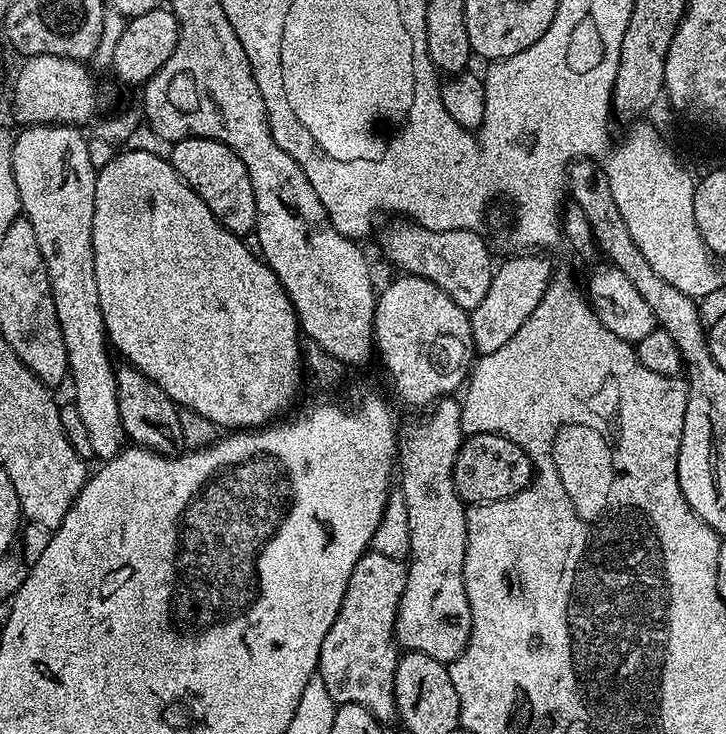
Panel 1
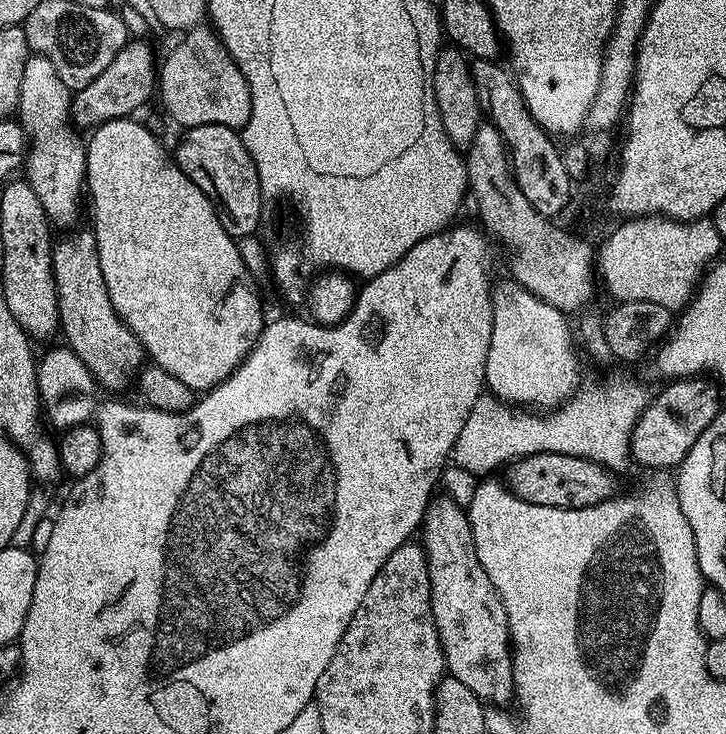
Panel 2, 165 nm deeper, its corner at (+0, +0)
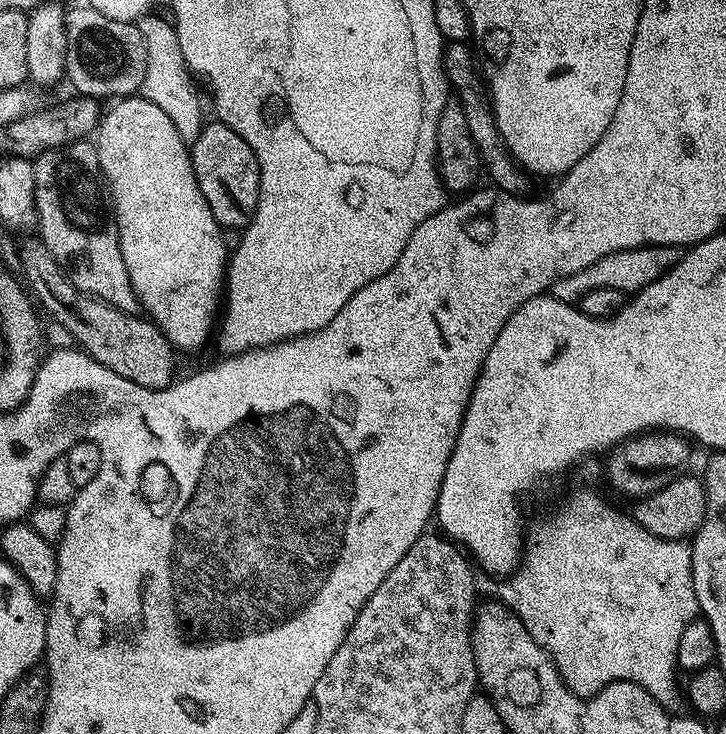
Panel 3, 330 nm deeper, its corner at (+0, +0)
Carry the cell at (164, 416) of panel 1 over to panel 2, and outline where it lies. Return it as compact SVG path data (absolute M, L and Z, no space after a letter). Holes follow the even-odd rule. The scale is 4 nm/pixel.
M91 230L72 232L55 241L52 246L52 277L56 279L56 305L60 315L59 331L64 332L67 347L90 370L101 389L124 388L130 384L128 368L124 365L124 348L137 347L136 336L124 324L124 320L116 312L114 302L110 300L110 290L106 290L106 278L102 274L102 266L96 253L96 234Z

